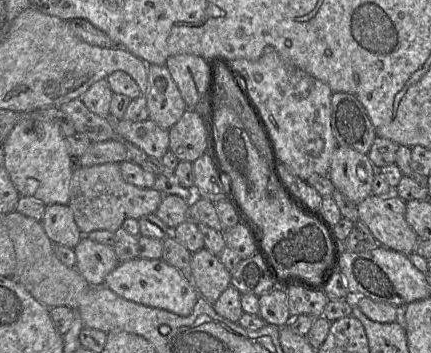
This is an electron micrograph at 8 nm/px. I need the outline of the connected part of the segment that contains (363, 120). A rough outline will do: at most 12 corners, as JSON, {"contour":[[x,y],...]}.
{"contour":[[332,94],[338,146],[365,155],[377,137],[364,106]]}

